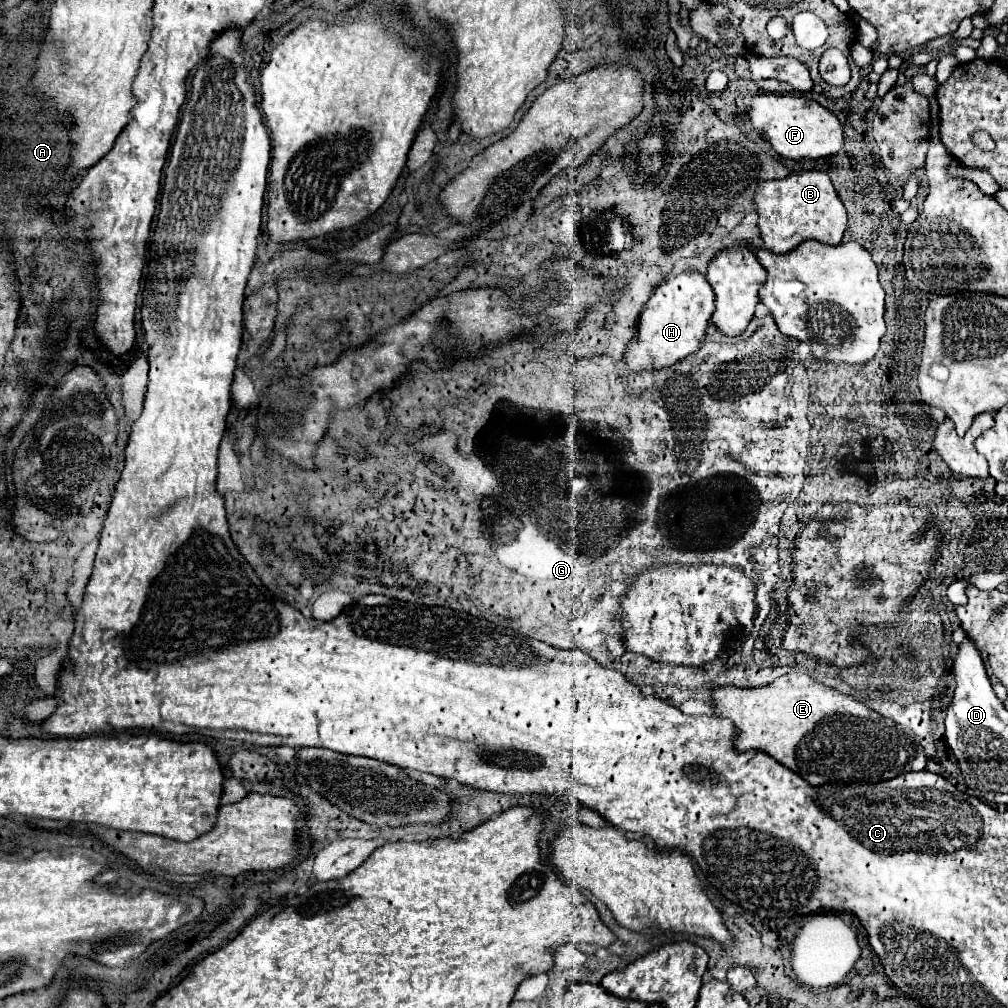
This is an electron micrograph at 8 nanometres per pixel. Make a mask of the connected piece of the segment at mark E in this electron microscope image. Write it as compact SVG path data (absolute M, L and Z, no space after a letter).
M788 673L788 675L782 675L778 677L776 681L772 681L770 685L764 685L764 687L752 687L752 689L738 689L738 687L718 687L714 693L714 707L716 707L716 715L718 717L728 717L738 729L740 729L740 735L736 737L736 747L740 751L746 751L746 749L762 749L766 751L768 755L772 755L776 761L780 761L782 765L786 765L788 769L792 769L794 773L798 773L800 777L804 777L810 785L822 785L822 783L878 783L882 779L892 779L892 777L898 777L902 773L910 773L910 771L924 771L926 769L926 751L924 747L916 741L916 735L912 731L908 731L906 727L894 723L892 719L888 717L882 717L880 713L872 711L868 705L864 705L862 701L854 699L852 695L846 695L846 693L840 693L816 679L812 679L810 675L806 673Z

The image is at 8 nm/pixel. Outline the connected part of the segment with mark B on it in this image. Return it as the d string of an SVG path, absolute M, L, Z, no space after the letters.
M822 171L790 173L784 179L762 181L754 195L758 211L758 229L764 247L772 253L788 253L798 243L814 239L828 245L838 245L846 229L846 209L838 199L838 193L830 177Z

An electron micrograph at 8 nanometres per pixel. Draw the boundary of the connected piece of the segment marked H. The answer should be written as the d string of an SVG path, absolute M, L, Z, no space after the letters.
M688 269L662 283L646 301L636 325L636 337L624 349L624 361L630 371L664 369L694 355L700 349L704 329L714 311L714 293L700 271Z

